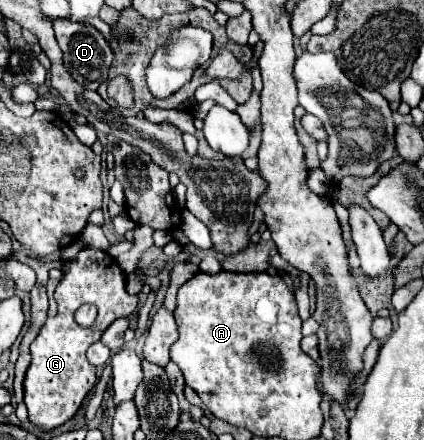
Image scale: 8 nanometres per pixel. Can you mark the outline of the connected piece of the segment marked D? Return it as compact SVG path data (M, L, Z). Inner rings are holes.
M52 20L54 24L54 32L56 32L56 40L64 52L64 66L68 68L70 76L86 86L88 90L98 90L98 86L108 78L108 70L112 64L112 50L108 48L108 44L104 42L102 34L90 26L90 24L78 24L78 22L70 22L70 20Z

